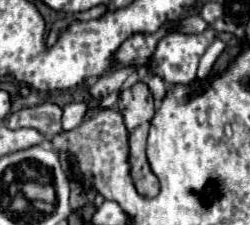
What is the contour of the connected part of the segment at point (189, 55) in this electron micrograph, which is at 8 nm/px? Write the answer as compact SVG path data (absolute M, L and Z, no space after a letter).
M209 29L201 35L167 35L159 41L153 59L147 59L149 75L159 75L169 85L191 85L197 65L205 49L215 41L217 31Z

